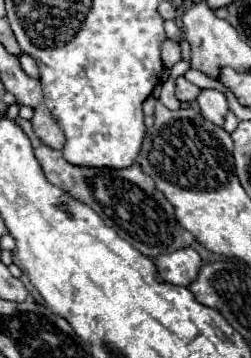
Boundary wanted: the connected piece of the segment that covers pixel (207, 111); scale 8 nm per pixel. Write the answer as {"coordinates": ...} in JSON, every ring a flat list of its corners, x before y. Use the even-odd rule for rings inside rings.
{"coordinates":[[202,89,202,93,198,95,198,105,204,117,208,117,208,121,212,121,214,125,224,125,224,115,228,113,228,101,226,95,218,89]]}

